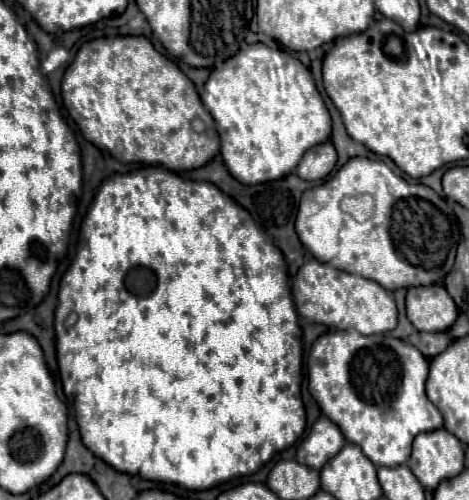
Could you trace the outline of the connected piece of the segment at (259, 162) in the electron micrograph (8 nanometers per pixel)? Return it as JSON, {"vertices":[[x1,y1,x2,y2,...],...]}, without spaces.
{"vertices":[[251,44,231,56,231,60,225,60,223,66,215,68,203,88,201,100,215,118,223,162,241,184,261,184,291,174,307,148,323,144,331,136,331,116,311,72,285,50,273,50,265,44]]}

